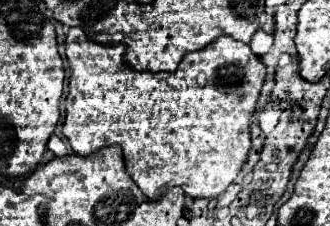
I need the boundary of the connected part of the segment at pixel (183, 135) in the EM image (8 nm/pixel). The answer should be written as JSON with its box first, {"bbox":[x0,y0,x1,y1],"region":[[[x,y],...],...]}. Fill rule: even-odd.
{"bbox":[63,26,267,200],"region":[[[79,26],[69,30],[65,54],[71,62],[71,78],[65,100],[63,134],[71,148],[79,156],[89,156],[105,146],[119,144],[123,148],[127,174],[151,200],[163,196],[173,186],[181,186],[191,198],[217,198],[223,194],[247,164],[251,150],[251,118],[267,76],[261,58],[255,56],[247,44],[231,36],[221,36],[203,50],[188,53],[173,73],[135,72],[123,62],[123,52],[123,44],[109,46],[91,42]]]}

